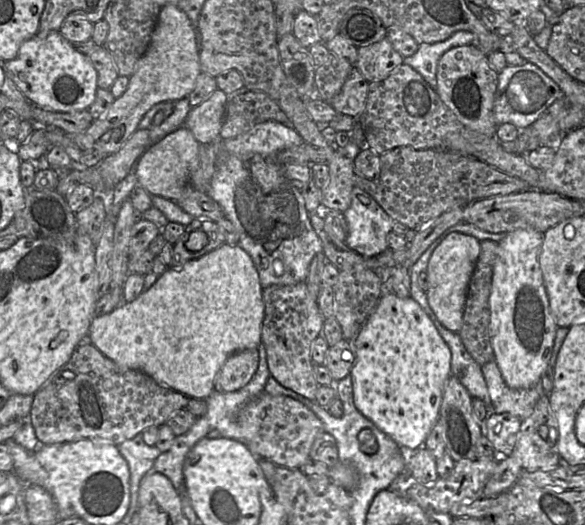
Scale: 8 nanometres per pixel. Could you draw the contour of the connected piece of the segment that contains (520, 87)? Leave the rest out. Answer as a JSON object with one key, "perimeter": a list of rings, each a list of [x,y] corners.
{"perimeter":[[[531,62],[522,65],[506,65],[498,74],[498,83],[495,92],[493,115],[496,125],[510,123],[520,131],[531,126],[557,99],[563,97],[559,86],[546,75],[539,67]]]}

